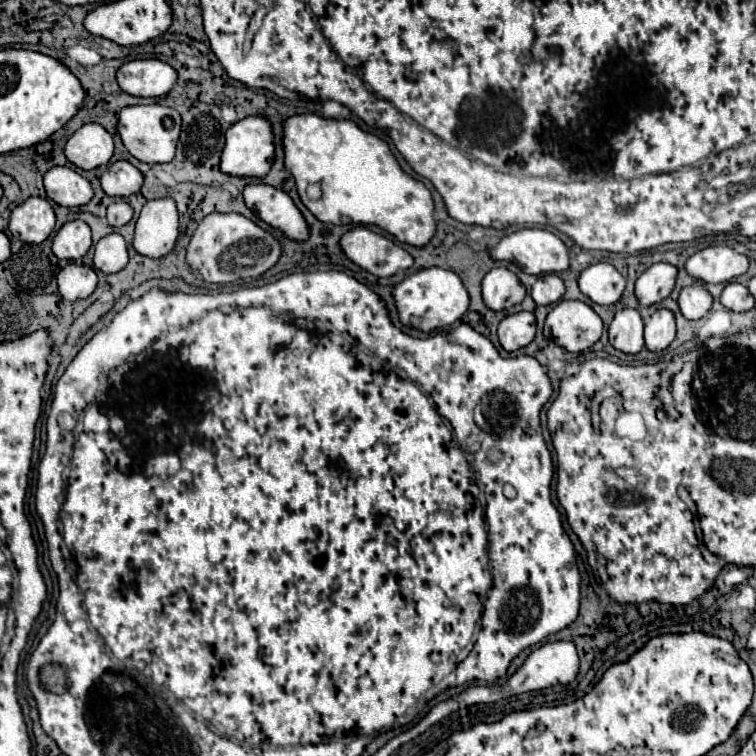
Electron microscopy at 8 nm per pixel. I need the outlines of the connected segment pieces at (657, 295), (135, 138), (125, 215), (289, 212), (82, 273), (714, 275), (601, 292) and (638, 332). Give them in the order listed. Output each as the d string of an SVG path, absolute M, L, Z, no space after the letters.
M658 262L644 270L642 276L636 280L636 296L640 304L660 304L664 298L668 298L668 294L674 290L676 276L676 266L668 262Z
M162 104L150 106L126 106L120 112L118 134L126 146L126 150L146 164L164 164L174 158L176 144L180 138L180 114L174 108Z
M114 202L108 206L108 212L106 212L106 218L108 218L108 224L114 226L114 228L122 228L124 224L128 224L132 220L132 208L130 204L126 202Z
M248 184L244 188L246 206L266 224L280 228L288 238L300 240L308 236L308 226L294 206L292 198L268 184Z
M72 262L58 272L58 288L64 300L88 298L98 284L98 276L90 266L82 262Z
M708 246L688 258L686 270L702 282L730 282L748 270L748 258L730 246Z
M600 262L600 264L588 266L580 274L578 286L592 302L610 306L620 300L624 286L626 286L626 280L612 264Z
M624 308L616 312L608 328L610 344L626 354L638 354L644 348L642 328L644 328L644 322L640 312L636 308Z

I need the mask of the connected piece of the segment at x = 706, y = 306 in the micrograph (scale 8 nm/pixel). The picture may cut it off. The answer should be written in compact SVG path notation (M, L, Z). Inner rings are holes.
M692 284L692 286L682 288L678 304L680 304L680 310L682 310L684 318L700 320L712 308L712 296L704 286Z

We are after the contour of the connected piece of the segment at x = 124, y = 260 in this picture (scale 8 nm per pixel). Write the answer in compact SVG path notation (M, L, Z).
M112 232L96 244L94 266L98 270L102 270L104 274L114 274L120 272L126 264L128 264L128 248L120 234Z

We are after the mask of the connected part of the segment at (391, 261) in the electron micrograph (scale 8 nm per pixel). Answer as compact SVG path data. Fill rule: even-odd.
M364 226L346 232L340 246L354 264L376 276L392 276L414 264L414 258L402 246Z

